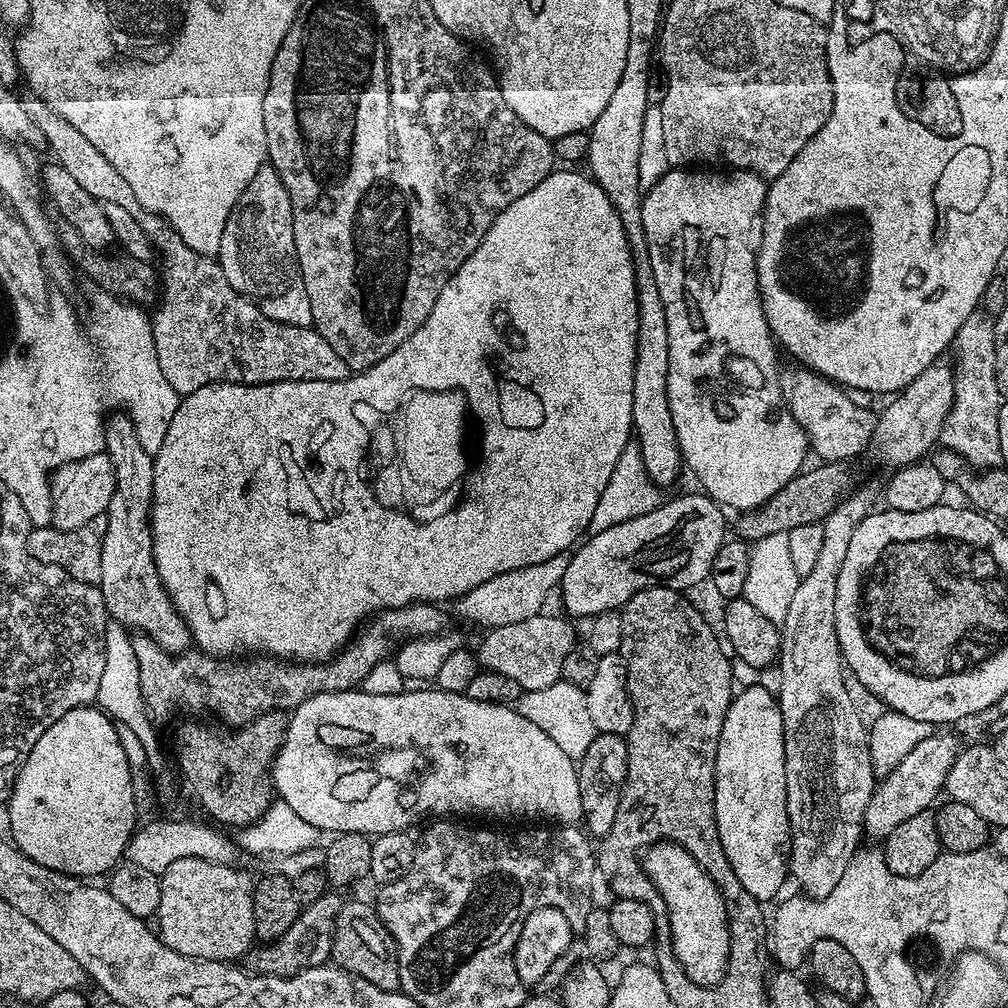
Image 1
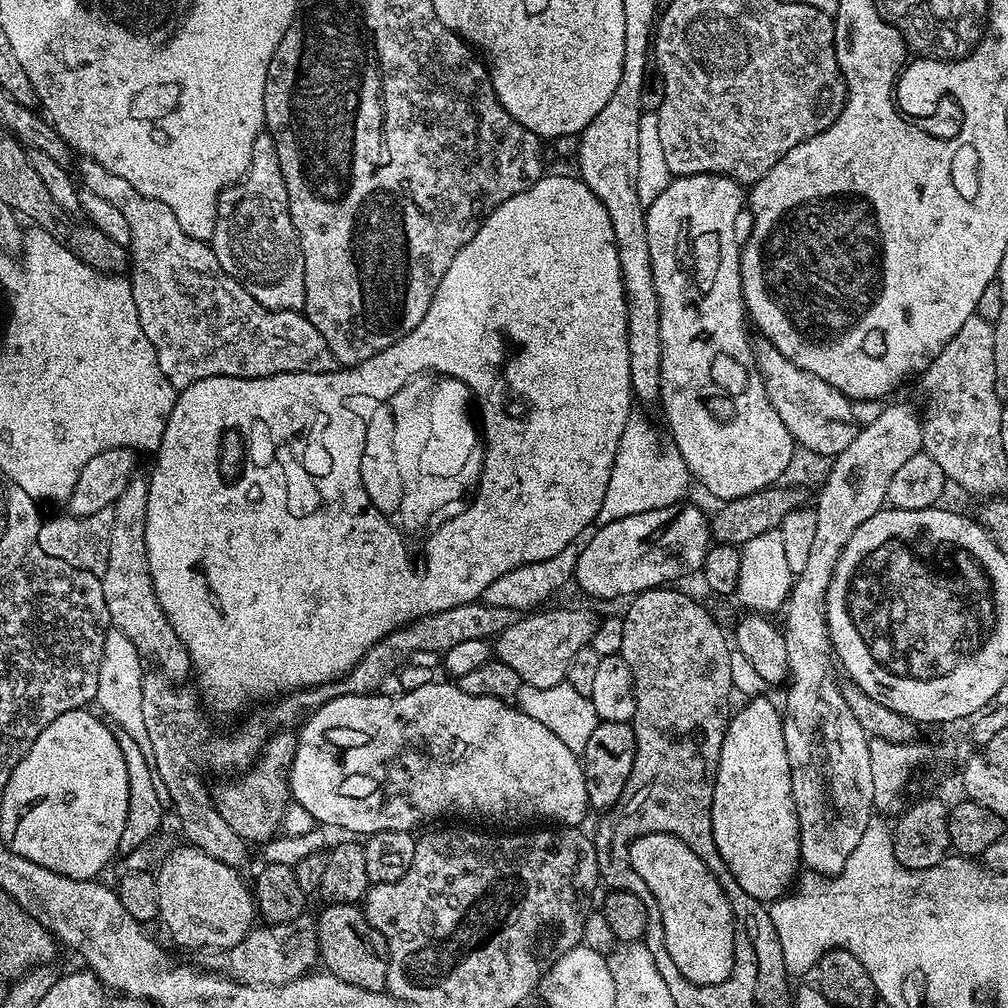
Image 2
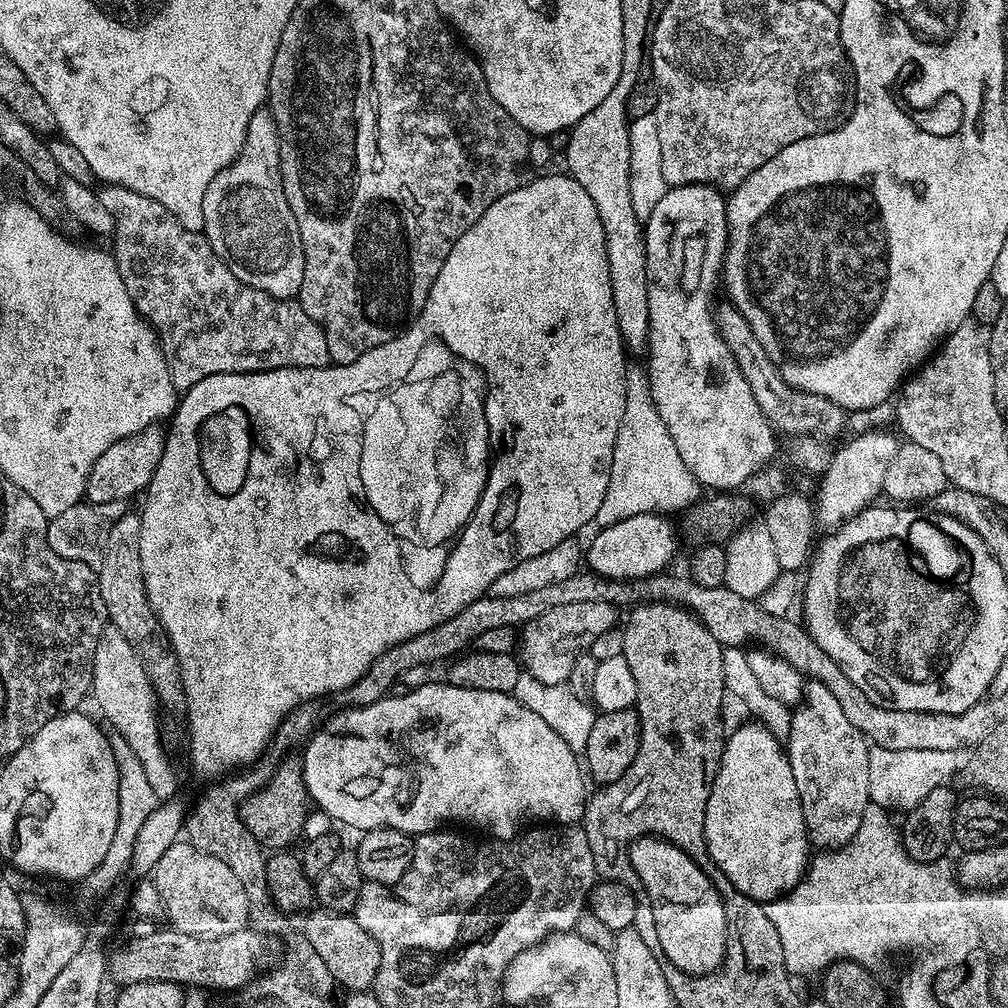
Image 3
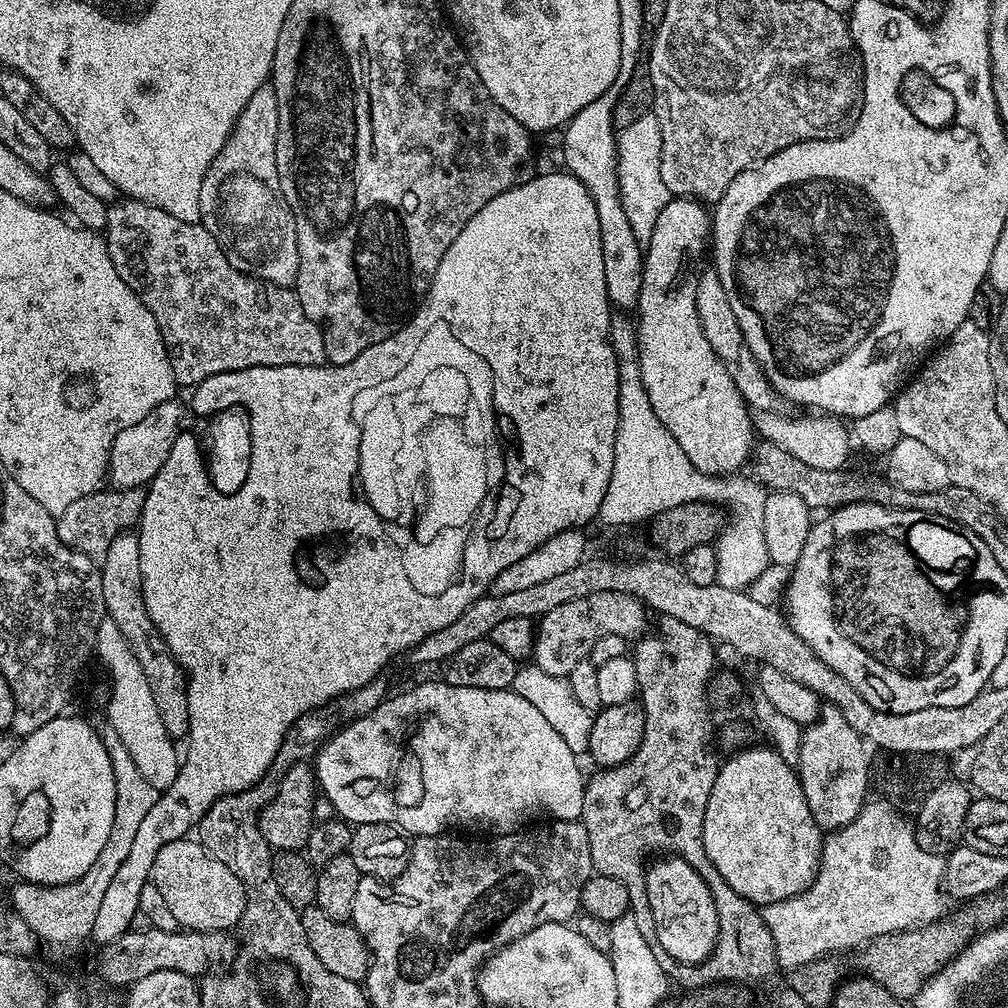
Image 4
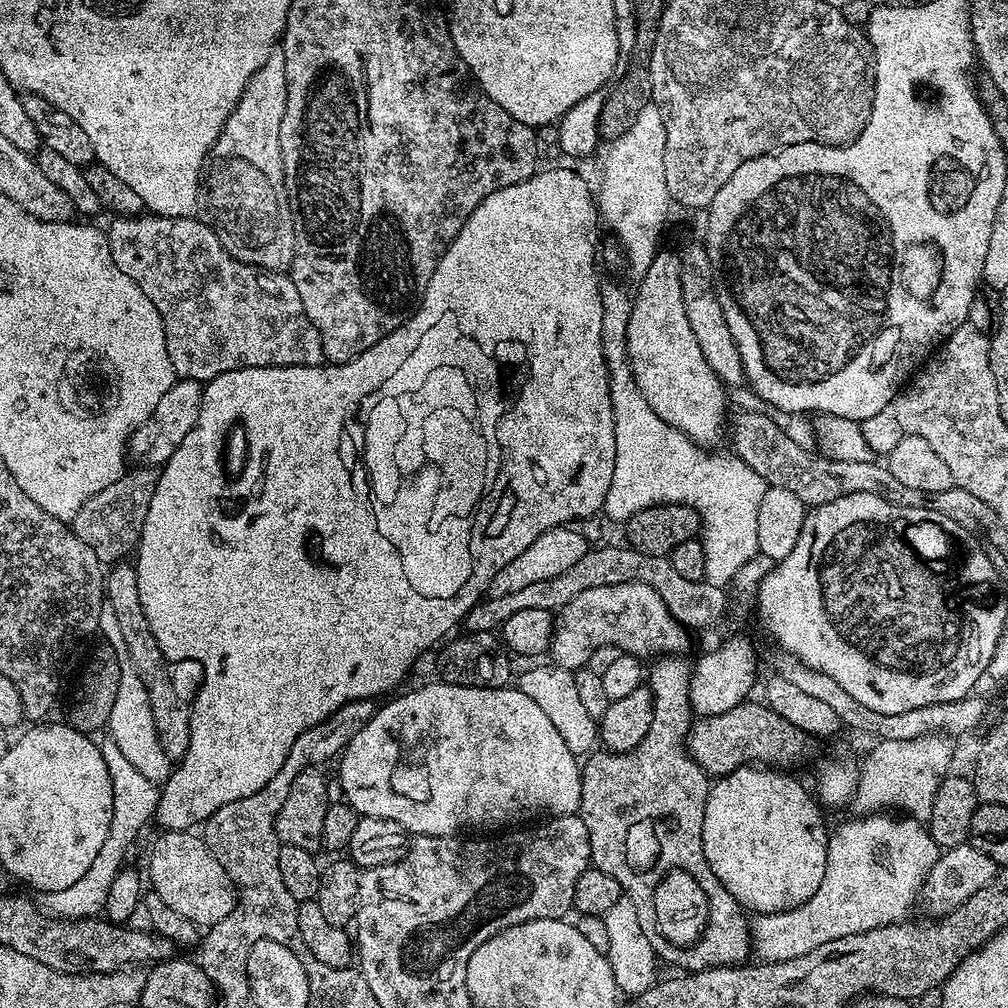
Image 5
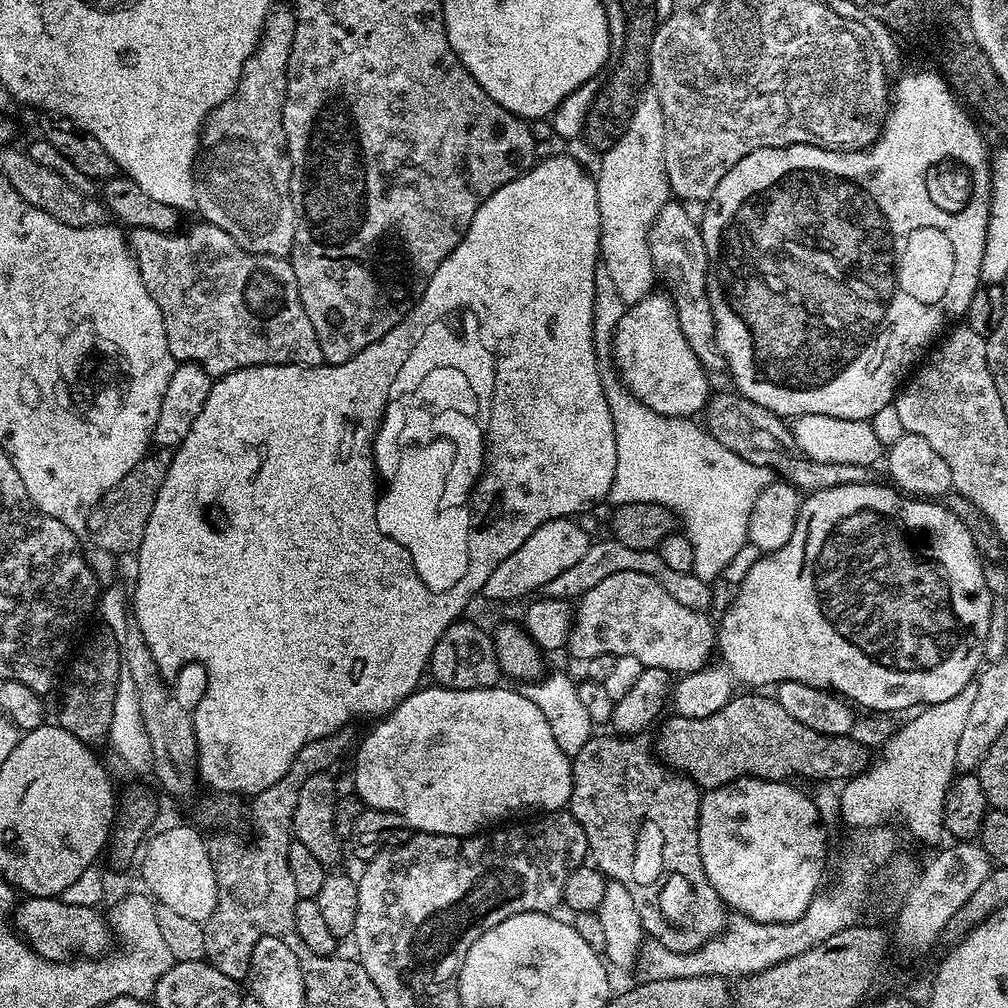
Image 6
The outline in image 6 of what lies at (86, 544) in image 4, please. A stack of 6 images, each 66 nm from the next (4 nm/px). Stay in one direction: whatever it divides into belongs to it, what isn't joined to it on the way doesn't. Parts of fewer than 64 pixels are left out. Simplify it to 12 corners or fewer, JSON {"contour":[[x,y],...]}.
{"contour":[[172,452],[144,457],[89,512],[97,549],[135,553]]}

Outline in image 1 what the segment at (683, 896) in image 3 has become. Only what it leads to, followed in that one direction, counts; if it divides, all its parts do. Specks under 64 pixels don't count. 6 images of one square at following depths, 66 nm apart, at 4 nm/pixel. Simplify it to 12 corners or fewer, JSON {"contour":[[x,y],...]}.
{"contour":[[677,841],[641,868],[666,902],[672,949],[695,985],[728,971],[725,900]]}

